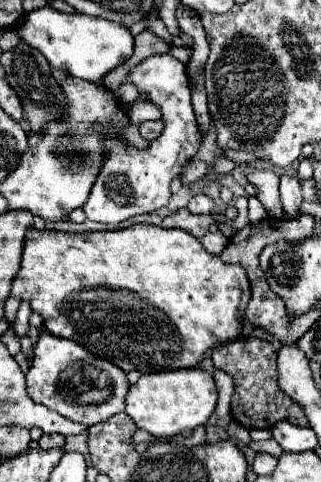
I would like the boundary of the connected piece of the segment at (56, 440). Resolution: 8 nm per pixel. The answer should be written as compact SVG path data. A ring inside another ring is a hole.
M43 433L37 443L39 443L41 449L55 449L55 447L65 445L65 437L63 435L47 435L47 433Z

